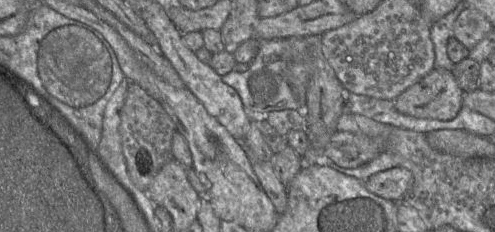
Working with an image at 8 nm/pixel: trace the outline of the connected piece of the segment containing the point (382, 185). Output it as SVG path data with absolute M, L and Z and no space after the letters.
M402 167L378 172L364 181L368 191L396 203L404 200L411 191L413 183L412 173Z

